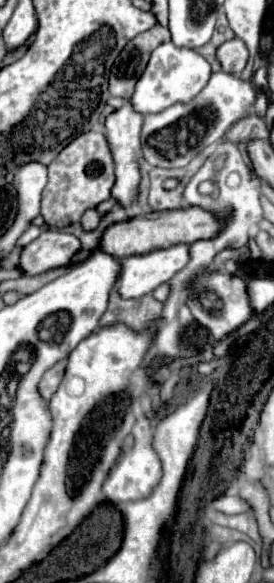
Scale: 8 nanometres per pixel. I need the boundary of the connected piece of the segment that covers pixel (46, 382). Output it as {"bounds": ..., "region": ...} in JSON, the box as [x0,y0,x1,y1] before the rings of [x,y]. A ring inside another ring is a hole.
{"bounds":[40,359,66,399],"region":[[[66,359],[58,361],[52,369],[48,369],[40,381],[40,393],[44,399],[50,399],[50,395],[54,395],[54,391],[58,389],[62,375],[66,373]]]}

